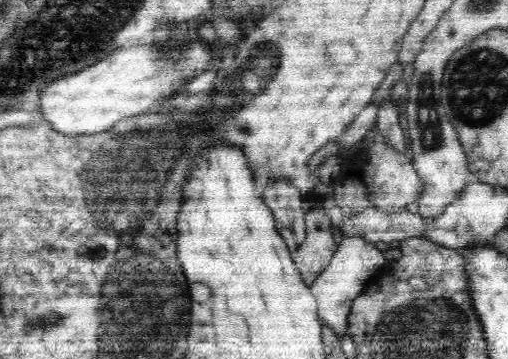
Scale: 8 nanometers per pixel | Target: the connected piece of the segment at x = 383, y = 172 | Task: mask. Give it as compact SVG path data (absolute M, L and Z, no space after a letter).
M376 126L367 131L363 141L365 146L359 148L357 153L343 157L340 172L330 184L335 191L329 193L342 209L343 215L356 216L371 206L387 214L394 214L407 208L409 203L418 201L423 182L417 175L408 152L394 151L393 147L384 142L382 131Z

